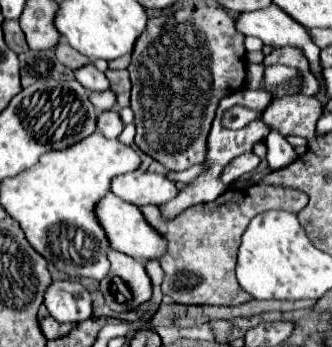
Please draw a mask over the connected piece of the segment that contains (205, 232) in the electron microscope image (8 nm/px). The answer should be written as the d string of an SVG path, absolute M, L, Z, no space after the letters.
M256 184L244 190L226 190L218 200L210 204L200 204L188 208L172 222L158 216L156 206L142 206L140 212L144 220L168 240L166 252L158 258L164 270L162 294L170 296L176 304L212 304L212 306L240 306L252 296L248 296L234 274L236 254L240 246L240 236L246 230L248 220L264 210L286 210L300 212L308 204L308 196L302 190L284 186Z

